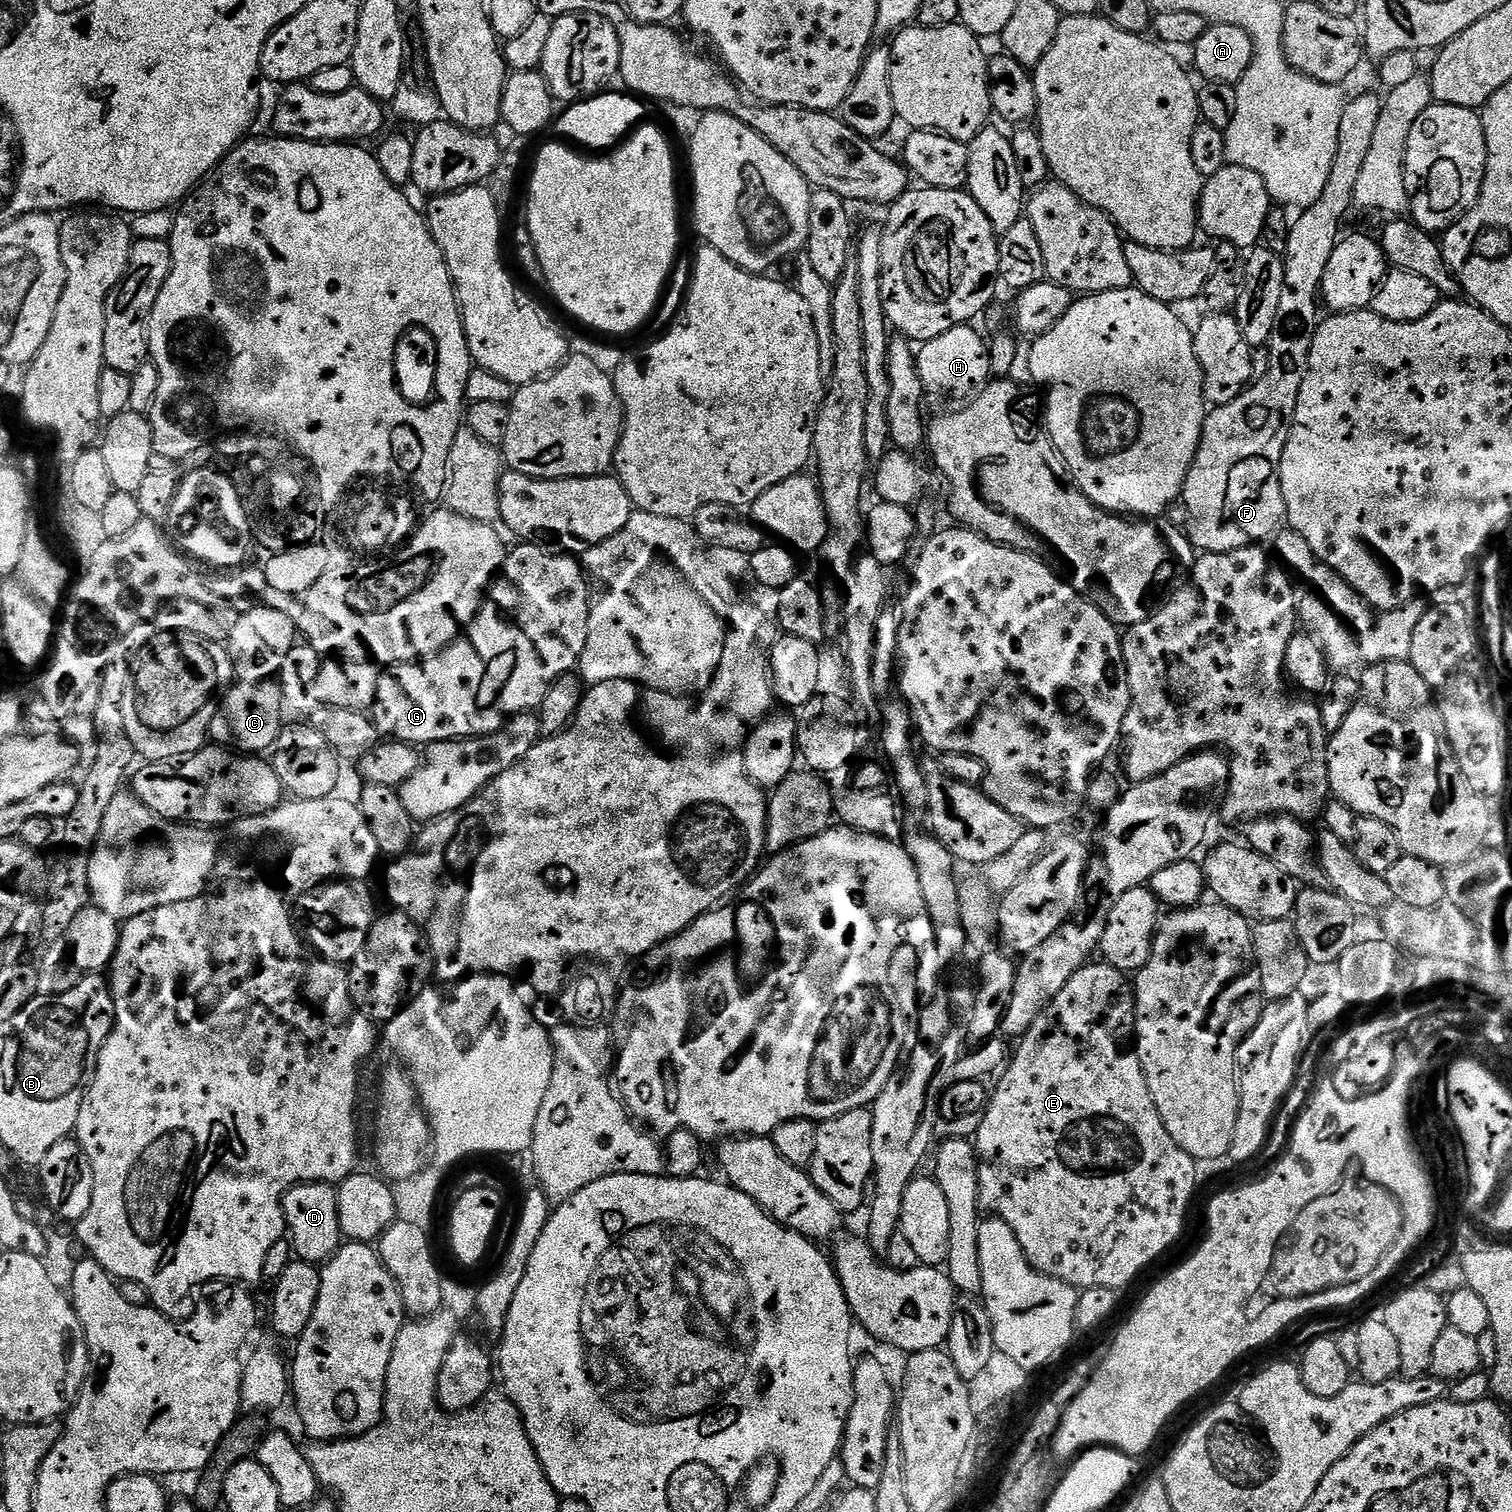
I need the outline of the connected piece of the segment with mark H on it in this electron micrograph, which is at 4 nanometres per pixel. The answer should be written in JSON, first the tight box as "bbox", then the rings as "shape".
{"bbox":[916,323,993,402],"shape":[[[971,323],[959,324],[946,330],[946,334],[938,334],[938,338],[930,338],[919,345],[916,352],[918,378],[929,401],[967,402],[993,379],[989,341],[983,340],[972,327]]]}

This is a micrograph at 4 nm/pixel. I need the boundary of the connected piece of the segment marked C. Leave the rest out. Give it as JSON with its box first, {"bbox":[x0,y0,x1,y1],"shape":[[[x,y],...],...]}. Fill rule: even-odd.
{"bbox":[211,680,285,754],"shape":[[[263,680],[257,684],[233,683],[224,693],[220,708],[212,719],[211,739],[217,745],[227,746],[240,754],[267,753],[275,748],[276,739],[280,737],[281,727],[285,723],[284,699],[284,689],[272,680]]]}

